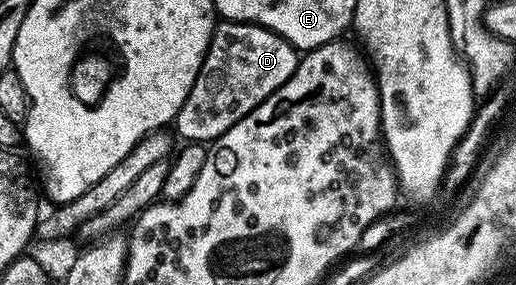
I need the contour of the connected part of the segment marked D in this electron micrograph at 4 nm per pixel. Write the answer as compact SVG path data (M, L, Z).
M220 21L216 25L211 43L207 49L205 60L201 64L201 72L197 72L197 80L185 100L185 104L177 112L173 123L176 135L187 138L188 143L202 142L210 144L220 138L233 124L240 122L246 114L253 112L266 100L281 84L285 84L299 67L301 54L294 46L287 43L279 34L274 34L269 28L258 26L256 22L228 22Z

